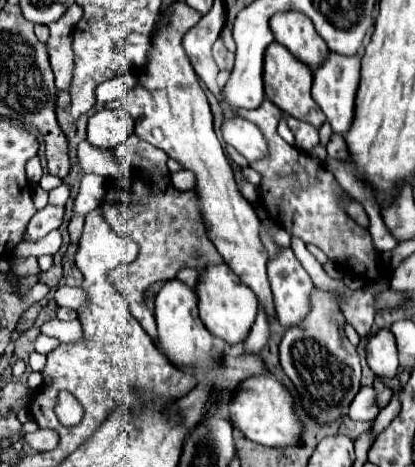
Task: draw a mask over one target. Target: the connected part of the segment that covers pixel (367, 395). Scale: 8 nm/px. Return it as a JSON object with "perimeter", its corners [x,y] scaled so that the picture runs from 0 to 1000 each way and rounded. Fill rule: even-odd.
{"perimeter":[[[872,827],[867,839],[858,844],[858,852],[843,865],[839,891],[848,899],[877,899],[877,904],[896,904],[911,891],[911,869],[906,869],[906,844],[896,827]]]}

